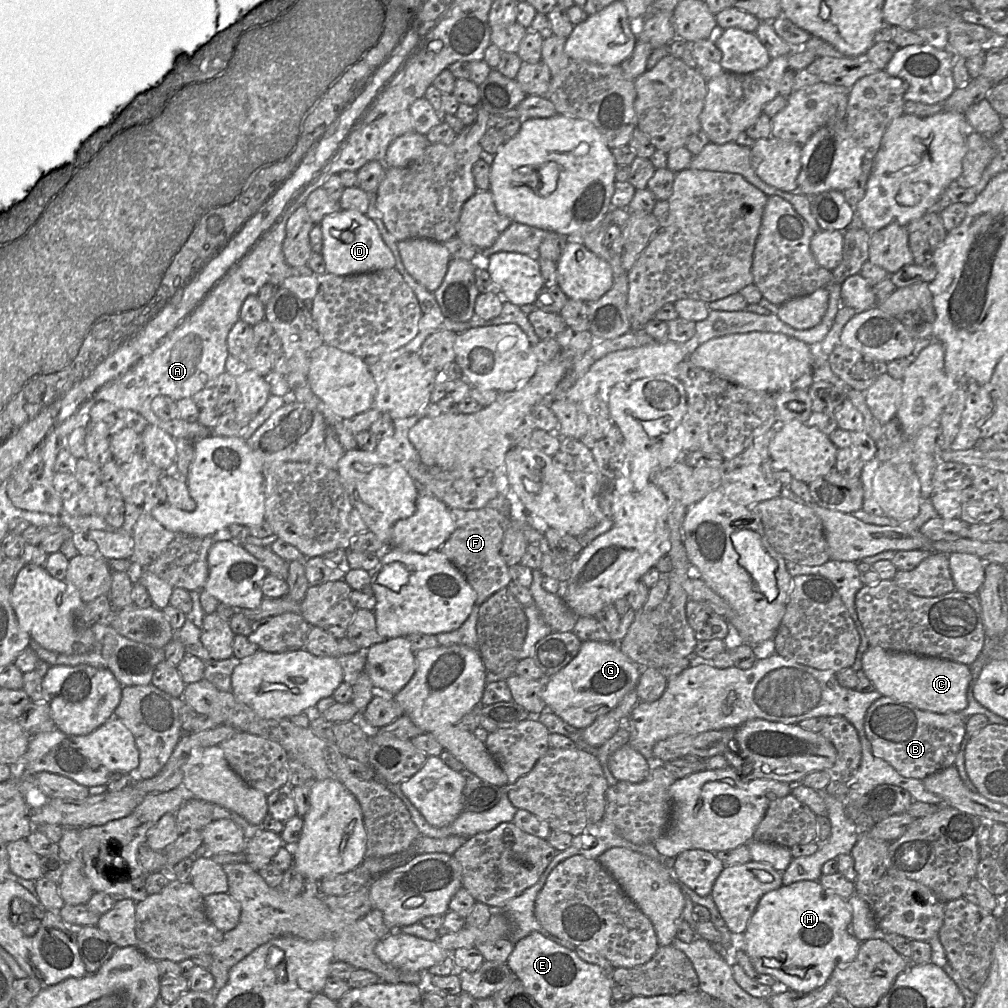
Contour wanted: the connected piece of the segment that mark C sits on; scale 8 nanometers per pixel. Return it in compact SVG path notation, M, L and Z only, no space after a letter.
M869 646L862 657L862 671L882 696L910 703L923 711L960 713L968 705L967 693L972 673L970 666L965 664Z

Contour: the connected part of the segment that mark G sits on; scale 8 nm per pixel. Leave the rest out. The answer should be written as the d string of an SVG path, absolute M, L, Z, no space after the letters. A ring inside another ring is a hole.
M581 642L579 652L565 667L553 676L545 677L545 709L582 731L600 715L613 710L626 694L636 689L641 670L621 651L618 643Z

